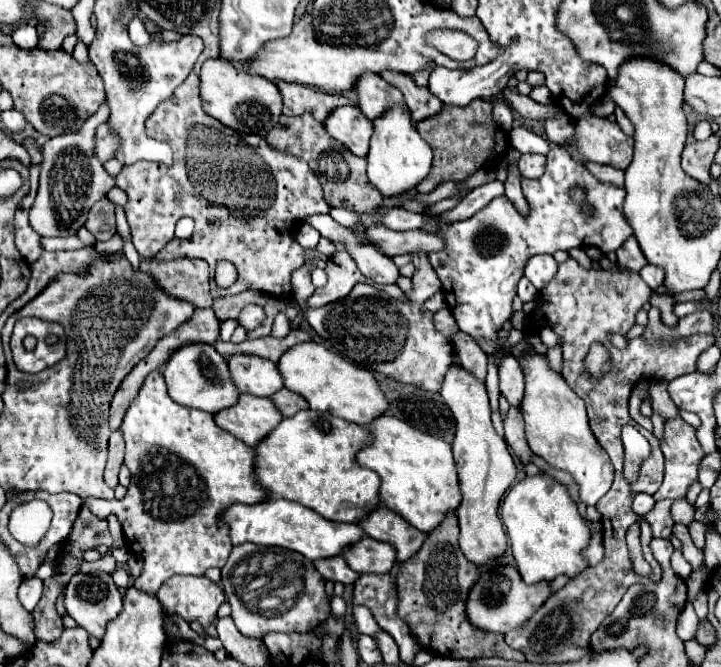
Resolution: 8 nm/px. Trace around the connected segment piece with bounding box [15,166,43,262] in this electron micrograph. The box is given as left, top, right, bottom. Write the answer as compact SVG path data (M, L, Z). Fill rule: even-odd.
M31 166L31 174L29 174L31 190L21 200L21 204L17 206L17 212L15 212L15 246L27 262L35 262L43 252L39 246L41 236L37 236L37 232L33 232L33 228L29 228L29 220L27 220L29 208L31 208L35 194L37 194L37 180L39 180L39 168Z

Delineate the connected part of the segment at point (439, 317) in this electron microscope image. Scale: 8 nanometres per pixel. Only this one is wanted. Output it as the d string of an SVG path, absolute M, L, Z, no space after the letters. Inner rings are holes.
M441 308L439 312L435 312L435 326L443 336L455 336L459 332L449 308Z

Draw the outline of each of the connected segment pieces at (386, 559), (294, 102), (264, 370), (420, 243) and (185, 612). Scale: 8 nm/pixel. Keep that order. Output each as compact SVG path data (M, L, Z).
M365 536L361 542L347 548L343 558L357 574L387 574L397 562L397 552L391 544Z
M281 82L279 92L283 96L283 114L285 116L301 116L303 112L311 112L317 122L325 122L327 116L339 106L357 106L357 100L339 94L325 94L321 90Z
M235 354L229 358L231 378L241 392L253 396L273 396L283 388L283 380L275 362L251 354Z
M379 224L377 228L367 230L367 240L375 244L385 256L393 258L397 254L429 254L445 248L445 240L441 234L421 232L421 230L405 230L395 232Z
M181 574L171 576L171 578L159 588L157 596L159 596L165 612L181 616L187 624L199 622L203 628L209 628L209 626L211 626L211 622L213 622L215 616L217 616L219 606L225 602L223 590L221 590L215 582L207 580L205 576L181 576Z

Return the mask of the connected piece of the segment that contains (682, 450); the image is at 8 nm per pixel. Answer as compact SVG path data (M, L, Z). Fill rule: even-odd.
M675 416L671 420L665 420L665 430L663 430L663 438L661 438L661 452L665 456L665 480L661 484L661 488L653 494L655 500L663 500L663 498L671 498L671 500L679 500L687 496L687 490L693 482L697 482L697 472L699 472L699 464L705 456L697 436L695 436L695 428L691 424L687 424L683 418Z

